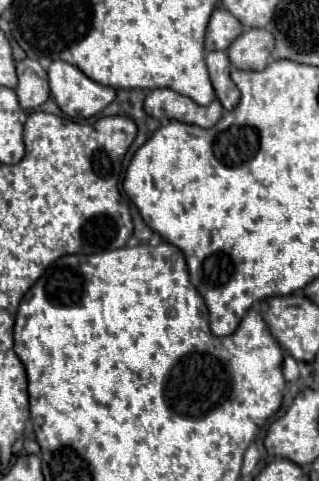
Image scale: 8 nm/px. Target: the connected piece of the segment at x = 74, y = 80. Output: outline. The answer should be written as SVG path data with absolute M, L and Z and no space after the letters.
M62 59L52 61L48 83L58 107L74 121L100 113L116 95L112 87L92 81L76 65Z

